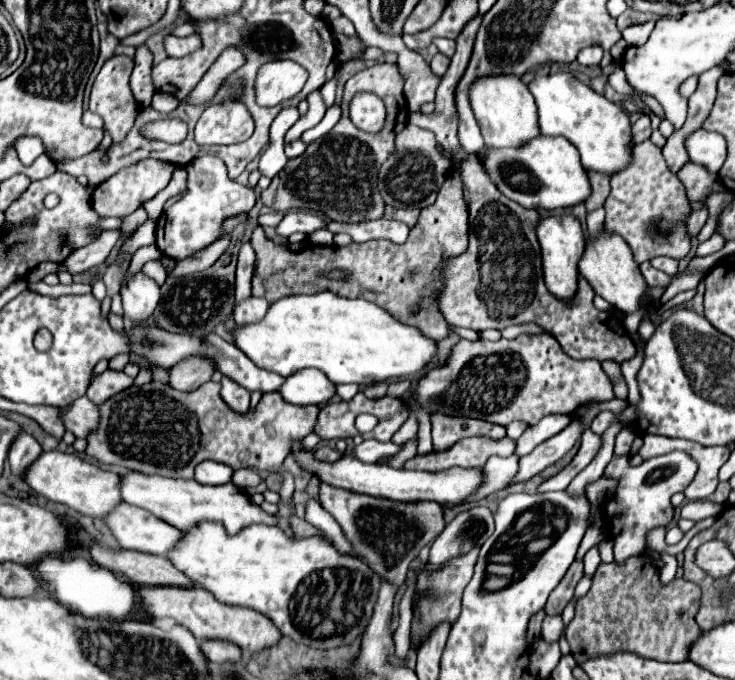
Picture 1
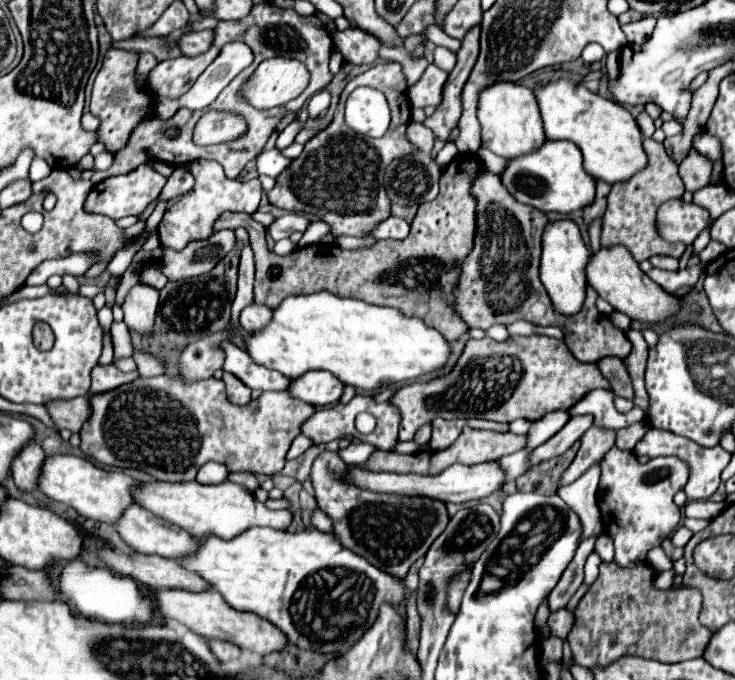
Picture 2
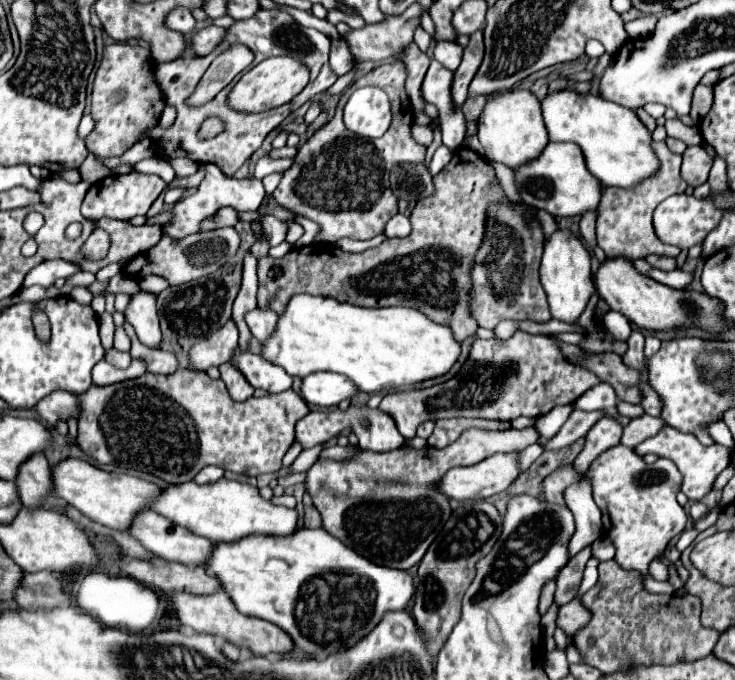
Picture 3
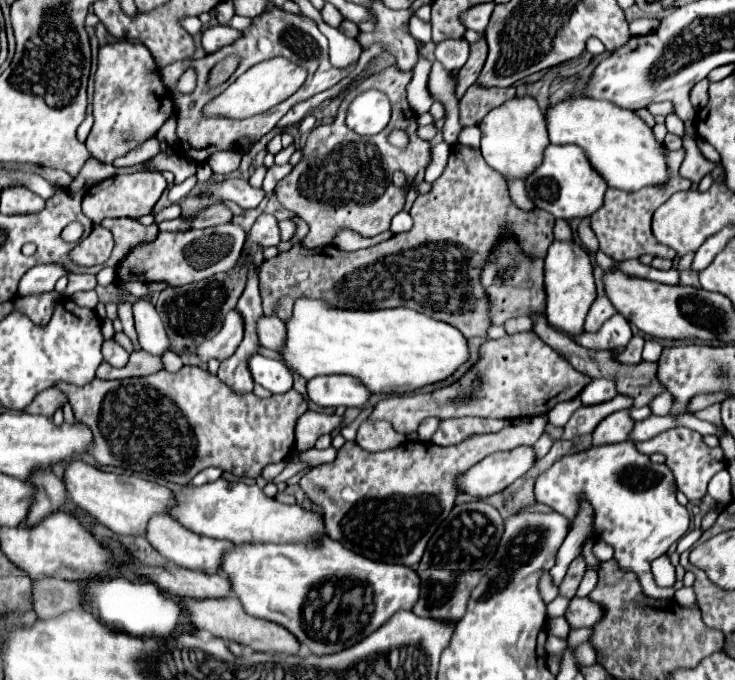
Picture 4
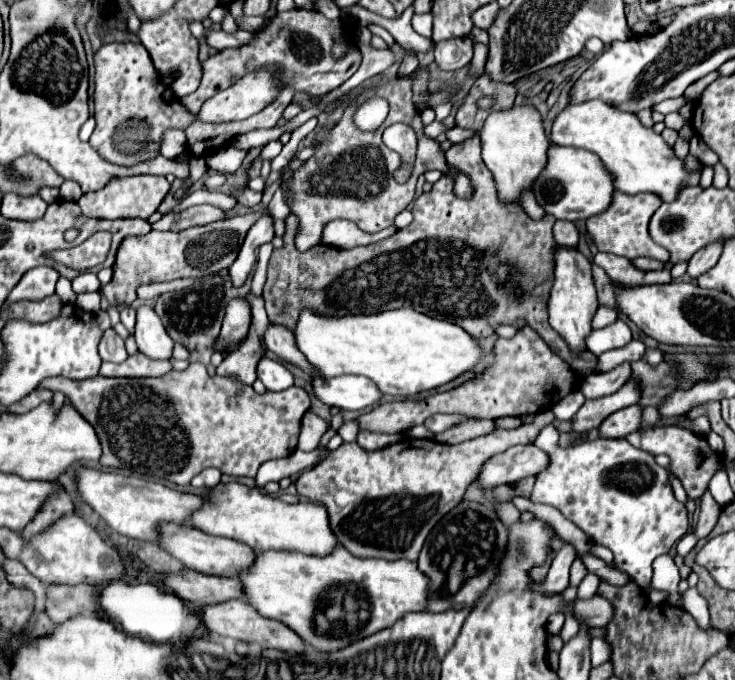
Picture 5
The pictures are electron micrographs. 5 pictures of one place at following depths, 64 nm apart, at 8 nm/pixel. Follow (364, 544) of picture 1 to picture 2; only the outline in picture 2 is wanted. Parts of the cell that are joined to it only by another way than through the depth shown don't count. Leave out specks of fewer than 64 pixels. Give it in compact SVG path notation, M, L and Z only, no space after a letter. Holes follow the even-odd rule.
M322 452L314 460L310 480L314 486L318 508L332 520L334 536L340 540L340 544L344 544L348 550L356 552L358 556L364 556L376 568L380 568L392 576L404 578L408 568L418 558L422 558L428 552L430 544L444 532L444 528L450 520L446 504L440 504L438 500L424 500L424 496L388 496L388 494L380 494L380 492L368 492L366 488L356 488L354 484L346 482L344 480L346 472L348 472L348 466L340 460L340 456L336 452Z

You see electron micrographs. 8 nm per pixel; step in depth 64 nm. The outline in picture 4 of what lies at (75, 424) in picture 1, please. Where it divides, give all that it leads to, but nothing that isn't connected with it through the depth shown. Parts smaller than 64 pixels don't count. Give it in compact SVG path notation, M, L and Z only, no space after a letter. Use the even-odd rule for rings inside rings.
M46 388L46 390L40 392L40 396L36 396L36 398L32 400L32 404L28 404L28 408L24 408L22 412L52 416L54 410L56 410L58 406L62 406L64 402L66 402L66 396L64 396L58 388Z

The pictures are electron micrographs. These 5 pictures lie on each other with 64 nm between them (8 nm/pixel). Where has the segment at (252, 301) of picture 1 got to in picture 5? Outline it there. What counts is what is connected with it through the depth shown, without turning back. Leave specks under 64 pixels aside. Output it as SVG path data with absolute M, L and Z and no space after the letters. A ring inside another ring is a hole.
M270 324L270 328L266 330L266 336L264 336L264 346L266 346L266 350L274 352L278 358L298 366L310 378L320 378L318 372L312 372L312 368L308 368L308 362L304 360L304 354L296 348L296 340L292 336L292 330L288 330L284 326Z

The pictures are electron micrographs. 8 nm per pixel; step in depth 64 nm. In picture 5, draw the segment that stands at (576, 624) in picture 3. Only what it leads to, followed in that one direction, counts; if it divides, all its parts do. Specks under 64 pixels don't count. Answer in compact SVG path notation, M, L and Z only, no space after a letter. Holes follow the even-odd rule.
M594 596L592 600L584 602L584 600L576 600L576 608L574 608L574 616L580 620L584 618L584 622L590 622L592 626L606 626L612 620L612 604L604 598L604 596Z

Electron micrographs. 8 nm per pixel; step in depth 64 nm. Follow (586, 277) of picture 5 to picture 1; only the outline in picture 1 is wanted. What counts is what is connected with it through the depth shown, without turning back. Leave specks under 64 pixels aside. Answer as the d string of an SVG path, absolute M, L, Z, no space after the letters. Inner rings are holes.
M570 214L548 216L540 220L536 234L538 234L540 248L542 248L542 272L544 272L544 282L548 290L558 300L564 300L564 304L572 304L572 300L576 298L578 276L580 276L578 262L580 262L580 256L584 256L584 248L586 248L586 240L584 240L580 222Z

